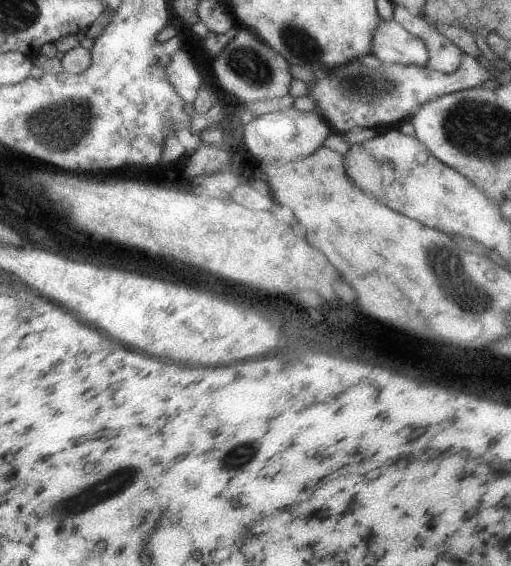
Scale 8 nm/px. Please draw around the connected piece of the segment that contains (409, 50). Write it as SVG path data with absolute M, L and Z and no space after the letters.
M381 19L374 31L372 54L380 61L402 65L428 65L430 53L420 37L411 35L394 19Z

